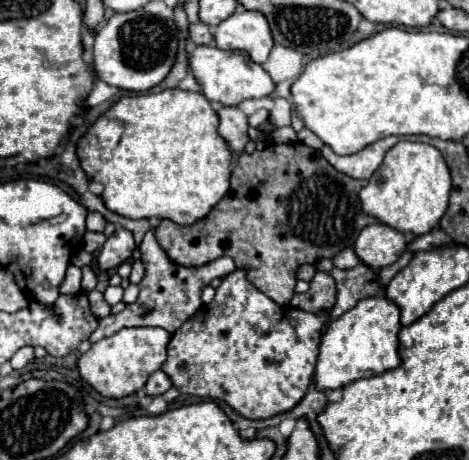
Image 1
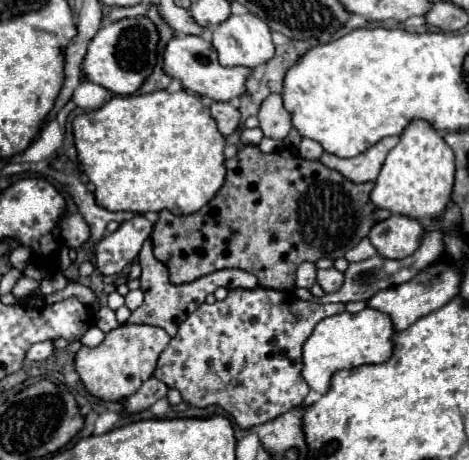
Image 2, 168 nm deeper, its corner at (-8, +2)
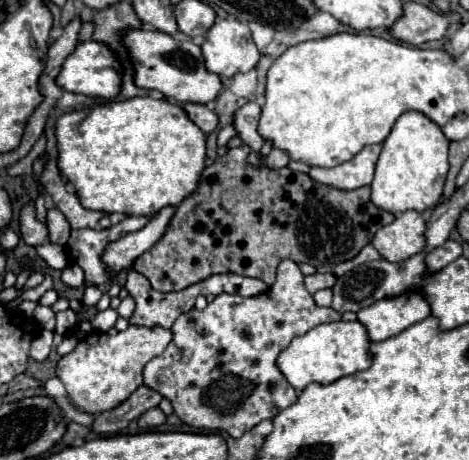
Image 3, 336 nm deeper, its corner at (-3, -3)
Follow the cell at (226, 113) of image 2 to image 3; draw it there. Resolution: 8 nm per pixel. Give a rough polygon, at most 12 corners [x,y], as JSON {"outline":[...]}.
{"outline":[[183,104],[187,116],[211,134],[219,118],[205,104]]}

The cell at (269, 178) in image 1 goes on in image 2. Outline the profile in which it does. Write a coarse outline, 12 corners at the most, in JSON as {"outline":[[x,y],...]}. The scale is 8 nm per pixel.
{"outline":[[246,145],[200,211],[160,211],[170,283],[292,291],[392,215],[288,147]]}

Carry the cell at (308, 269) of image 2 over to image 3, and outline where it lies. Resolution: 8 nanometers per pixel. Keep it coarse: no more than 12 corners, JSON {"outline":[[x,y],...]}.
{"outline":[[293,260],[181,314],[145,386],[241,438],[297,400],[277,366],[335,320]]}

